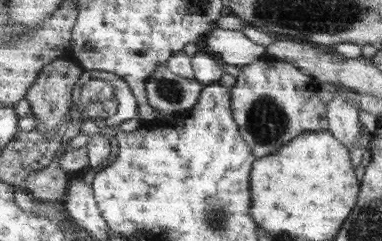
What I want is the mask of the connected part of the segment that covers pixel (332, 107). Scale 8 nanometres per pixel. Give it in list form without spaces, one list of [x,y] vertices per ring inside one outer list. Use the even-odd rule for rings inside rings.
[[[338,85],[337,95],[327,103],[327,119],[330,121],[328,129],[347,149],[353,150],[362,136],[361,121],[359,121],[360,106],[357,106],[355,99],[359,92],[347,87]]]

